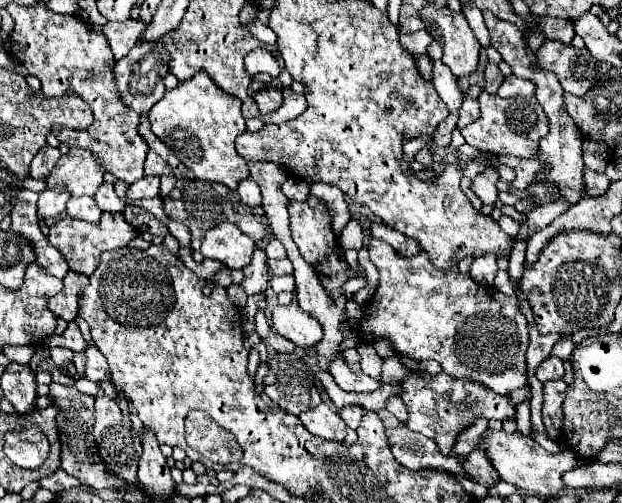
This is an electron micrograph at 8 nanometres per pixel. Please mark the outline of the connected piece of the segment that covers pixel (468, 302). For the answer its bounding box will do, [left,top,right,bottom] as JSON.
[340,238,528,396]

